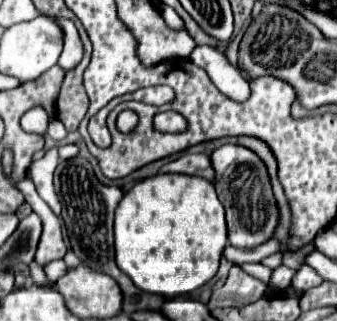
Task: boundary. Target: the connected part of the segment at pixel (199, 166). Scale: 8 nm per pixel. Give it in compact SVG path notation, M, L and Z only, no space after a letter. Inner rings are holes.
M183 154L181 158L165 164L161 172L179 172L179 174L191 174L201 176L209 182L215 182L215 170L211 166L209 156L205 154Z

